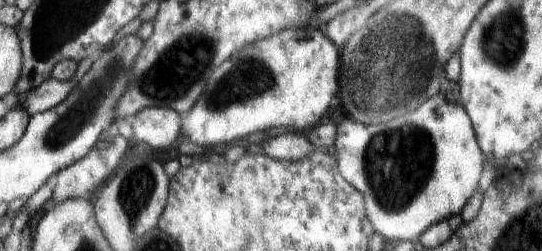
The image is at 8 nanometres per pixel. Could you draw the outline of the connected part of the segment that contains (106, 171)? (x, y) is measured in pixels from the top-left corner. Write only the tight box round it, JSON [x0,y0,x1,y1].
[50,134,128,205]

